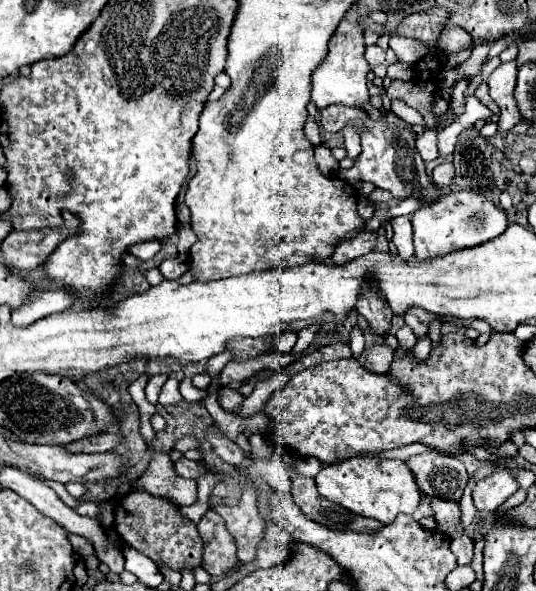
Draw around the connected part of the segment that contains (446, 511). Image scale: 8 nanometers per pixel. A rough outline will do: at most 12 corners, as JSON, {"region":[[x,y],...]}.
{"region":[[422,497],[432,505],[438,531],[448,537],[466,533],[456,529],[460,505],[438,497]]}

